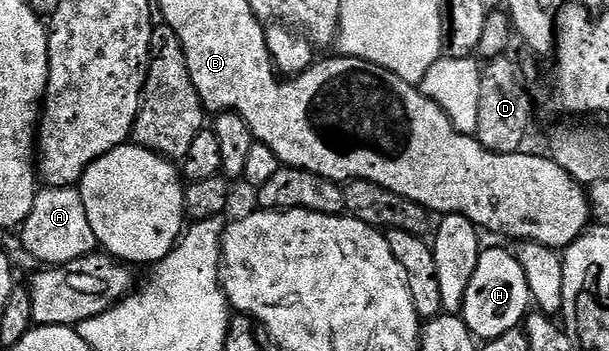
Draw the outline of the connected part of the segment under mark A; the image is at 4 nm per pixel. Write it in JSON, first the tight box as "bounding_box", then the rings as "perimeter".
{"bounding_box":[20,187,99,267],"perimeter":[[[74,187],[69,189],[43,188],[35,196],[34,202],[32,203],[32,211],[26,216],[26,220],[22,222],[20,232],[22,232],[23,247],[36,260],[42,261],[38,263],[46,267],[68,267],[76,259],[86,257],[89,253],[95,252],[99,248],[96,231],[92,231],[92,223],[88,223],[88,211],[84,211],[82,194]]]}

